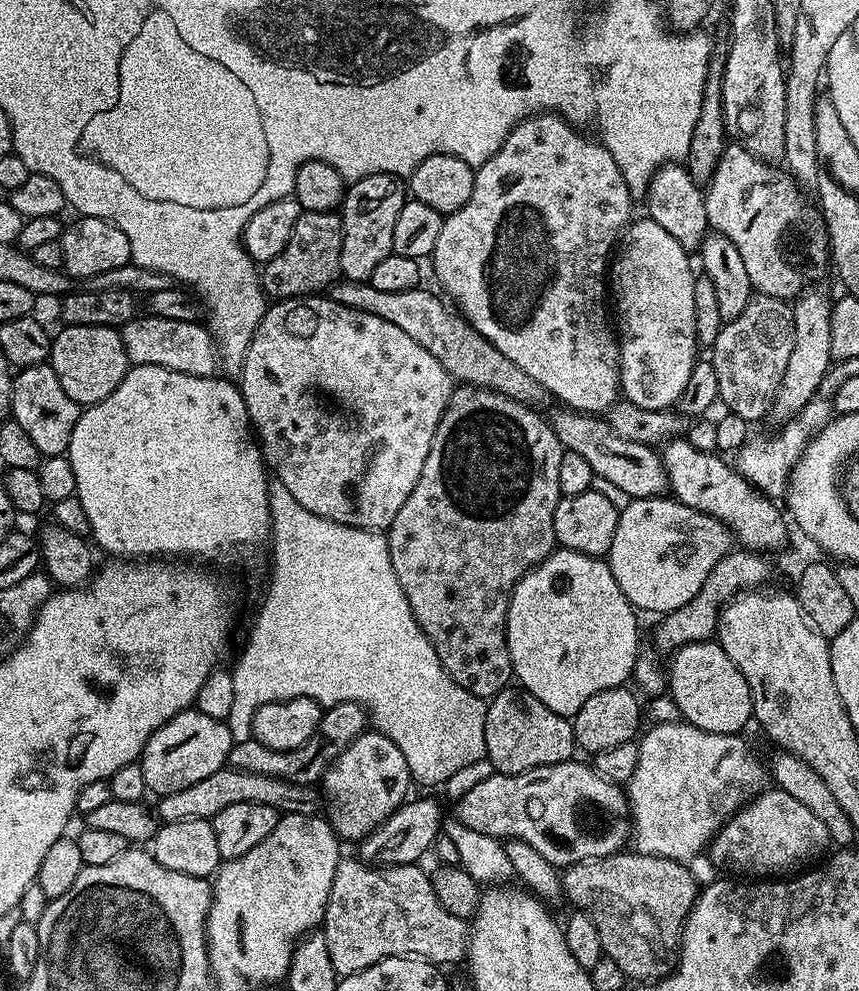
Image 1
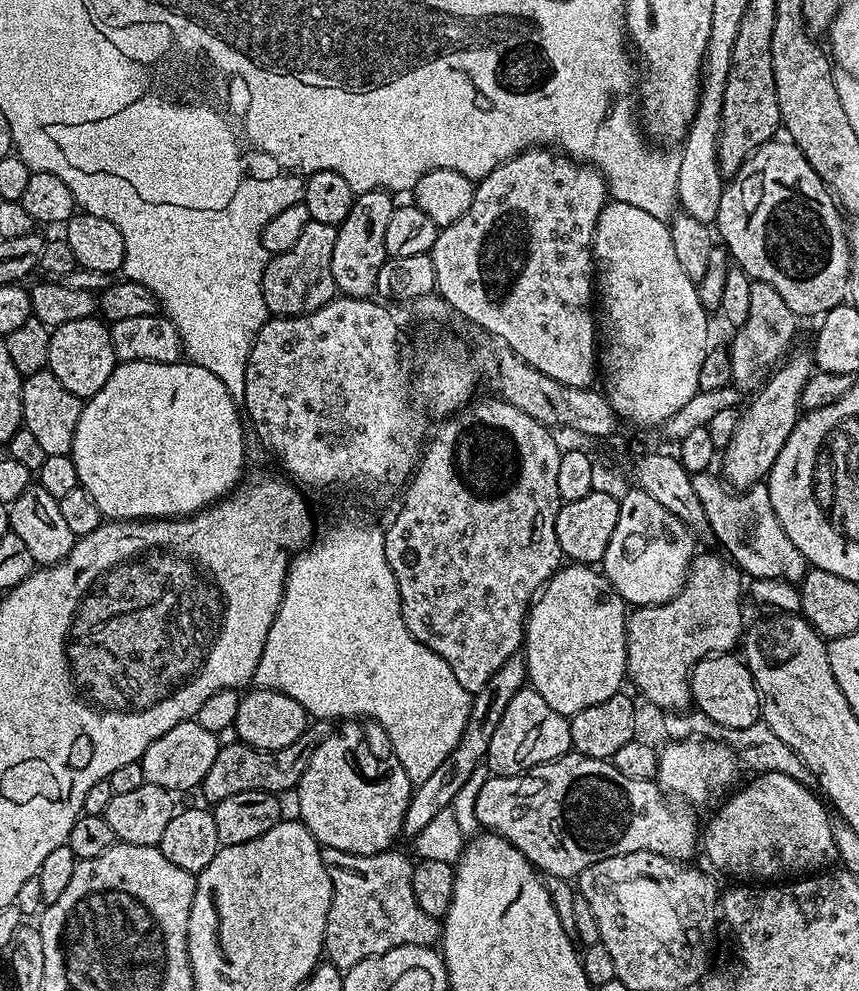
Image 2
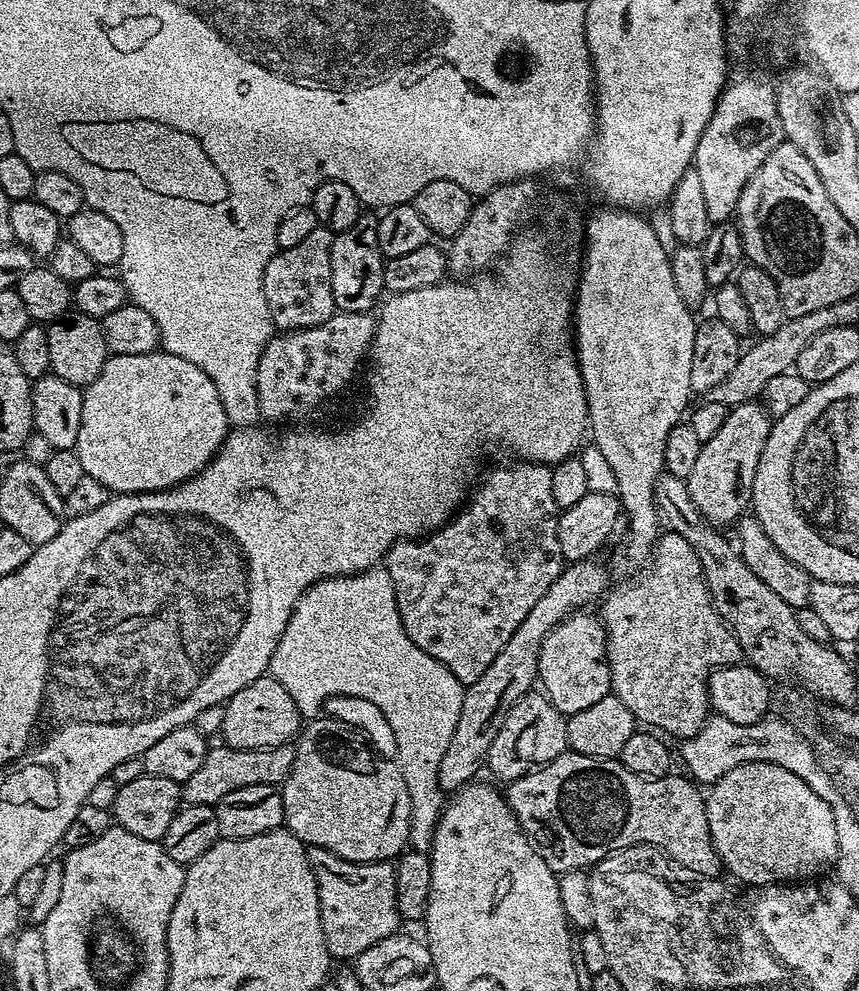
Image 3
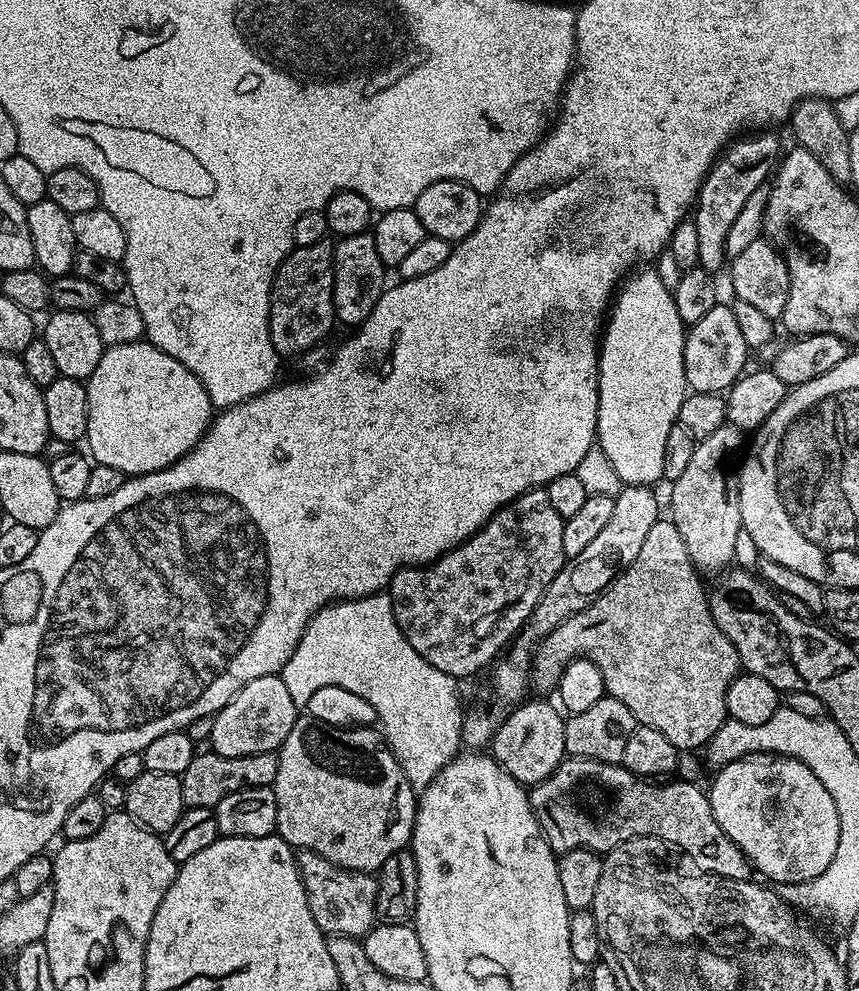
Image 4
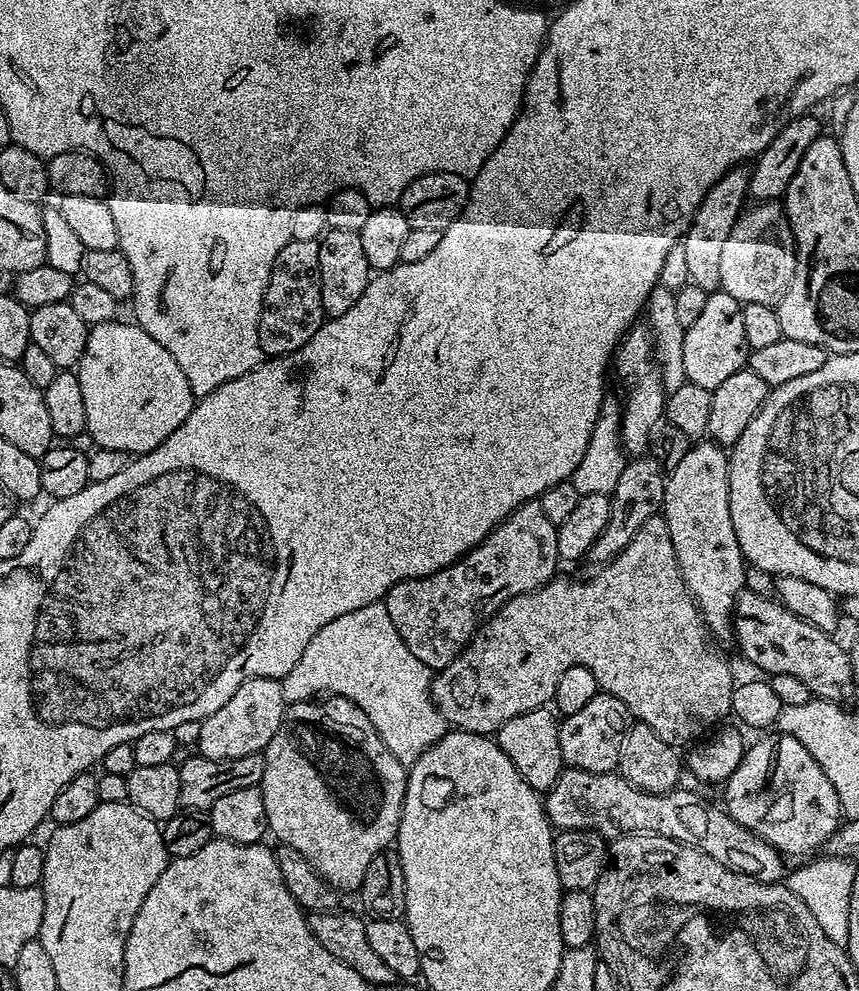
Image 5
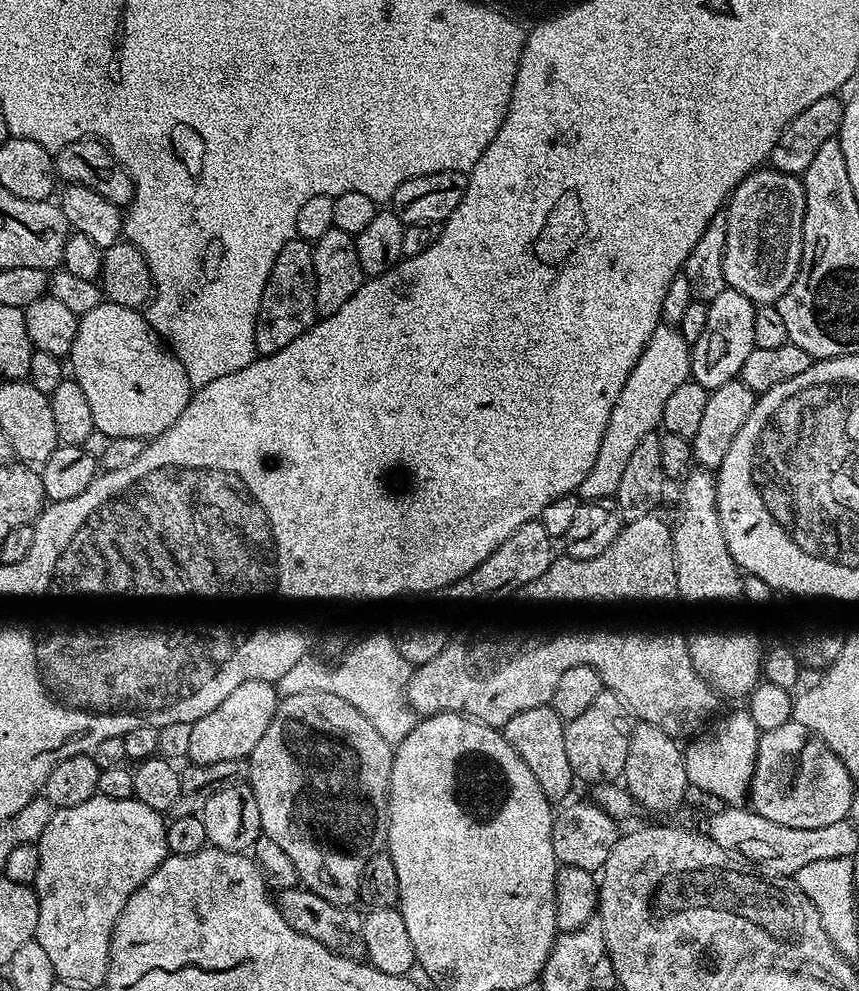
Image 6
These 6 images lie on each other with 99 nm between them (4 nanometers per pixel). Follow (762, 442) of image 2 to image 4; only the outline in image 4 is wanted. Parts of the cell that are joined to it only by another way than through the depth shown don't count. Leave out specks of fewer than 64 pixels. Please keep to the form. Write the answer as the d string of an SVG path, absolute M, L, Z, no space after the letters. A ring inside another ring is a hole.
M725 422L714 434L697 443L694 454L690 454L690 462L686 462L686 470L670 484L672 525L682 536L692 564L704 574L727 569L735 561L732 559L736 556L736 543L742 540L738 472L734 467L742 452L740 439L740 429Z

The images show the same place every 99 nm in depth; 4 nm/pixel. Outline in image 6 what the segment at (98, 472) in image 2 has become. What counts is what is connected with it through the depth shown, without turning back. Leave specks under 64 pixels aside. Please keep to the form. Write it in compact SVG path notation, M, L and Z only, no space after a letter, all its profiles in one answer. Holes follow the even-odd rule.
M102 302L78 319L78 334L74 334L74 346L66 357L70 365L70 376L82 386L90 400L90 411L94 414L94 426L99 435L114 438L138 438L147 441L162 434L186 410L192 401L193 387L182 370L182 362L170 351L156 331L148 324L143 311L126 306Z

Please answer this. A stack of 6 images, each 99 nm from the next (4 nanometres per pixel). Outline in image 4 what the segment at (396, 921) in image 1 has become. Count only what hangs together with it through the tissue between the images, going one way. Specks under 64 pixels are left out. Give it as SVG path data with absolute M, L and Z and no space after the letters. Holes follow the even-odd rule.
M299 849L296 852L298 874L302 878L302 886L306 890L306 902L310 902L310 914L314 914L314 922L328 936L354 936L362 938L377 923L376 899L378 886L376 876L370 872L355 872L349 868L339 868L334 862L322 858L322 854L314 854L314 850Z

